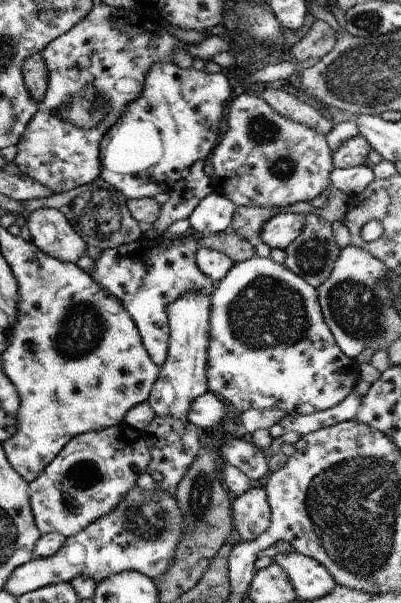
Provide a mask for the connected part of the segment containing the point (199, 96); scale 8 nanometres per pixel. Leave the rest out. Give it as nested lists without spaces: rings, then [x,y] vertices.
[[[173,62],[154,64],[148,70],[140,98],[128,104],[126,112],[102,138],[100,176],[126,199],[154,198],[162,192],[169,193],[182,179],[183,171],[198,160],[207,160],[214,150],[233,96],[228,78],[221,72],[207,74],[192,67],[178,67]]]

